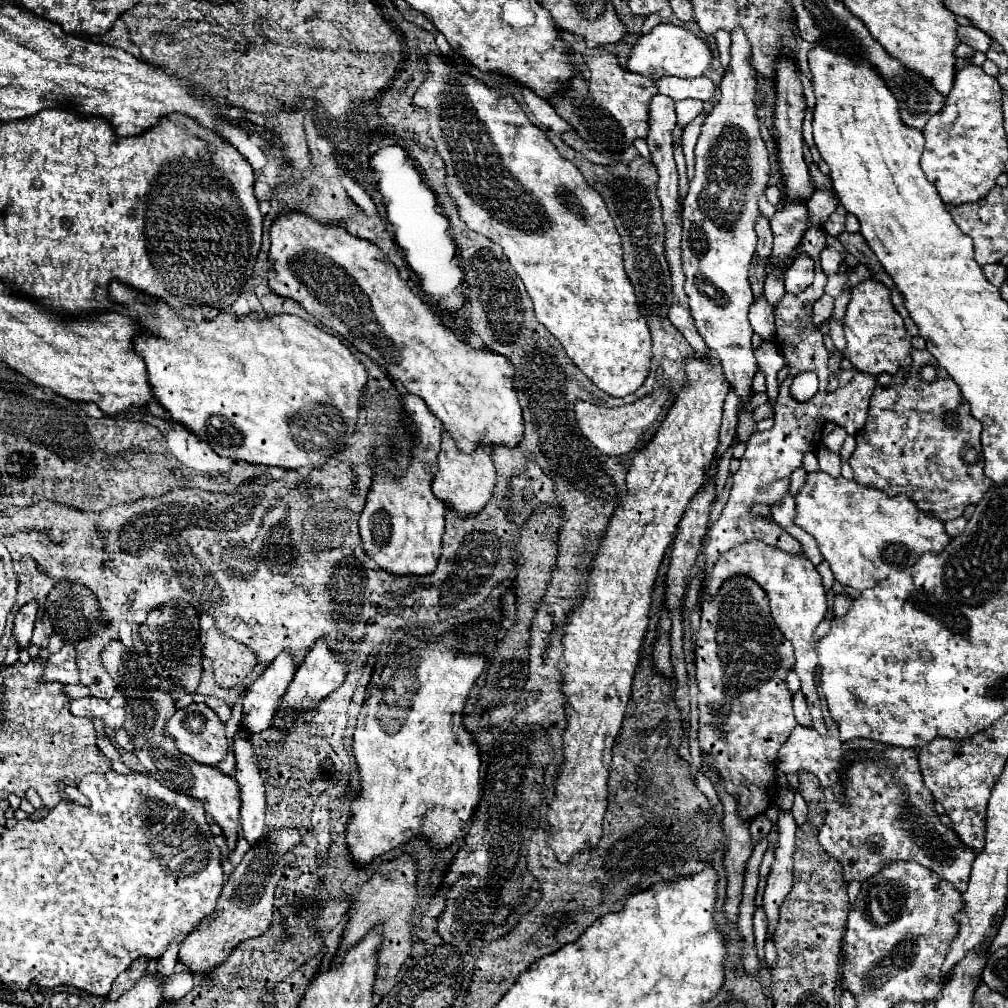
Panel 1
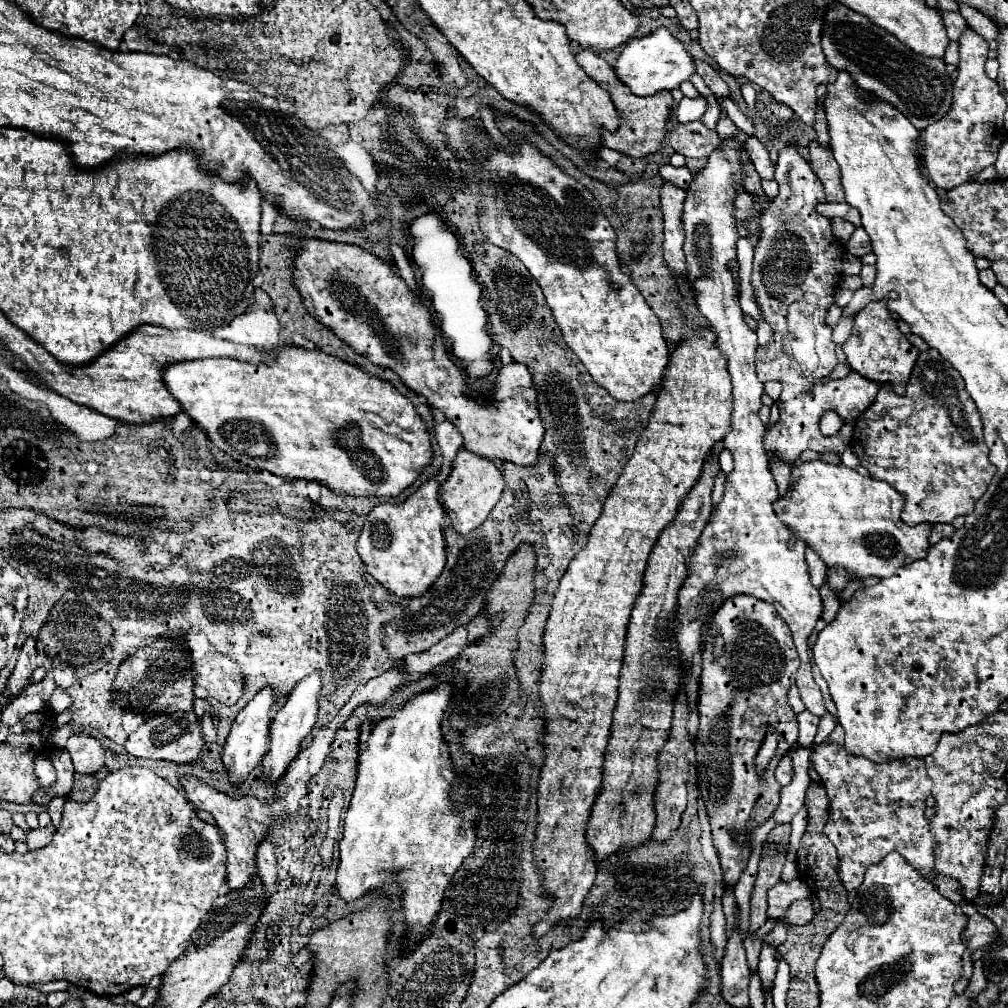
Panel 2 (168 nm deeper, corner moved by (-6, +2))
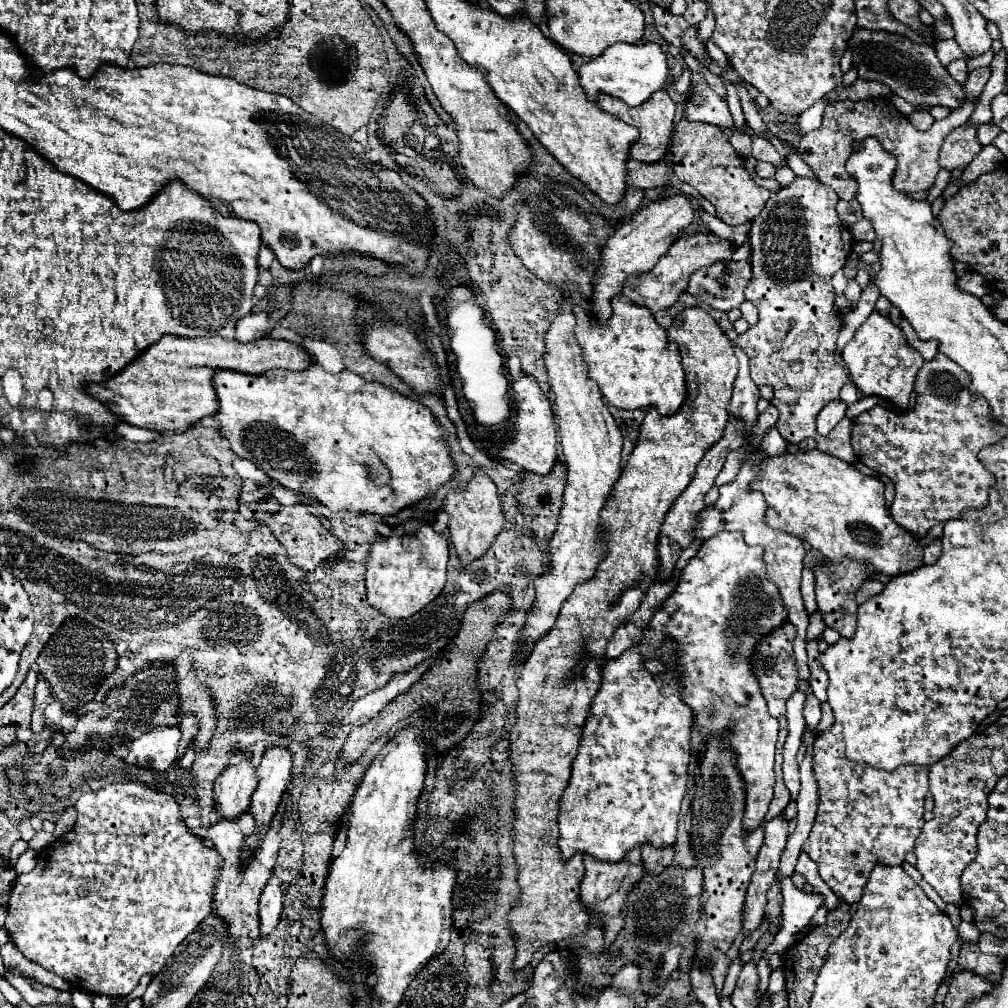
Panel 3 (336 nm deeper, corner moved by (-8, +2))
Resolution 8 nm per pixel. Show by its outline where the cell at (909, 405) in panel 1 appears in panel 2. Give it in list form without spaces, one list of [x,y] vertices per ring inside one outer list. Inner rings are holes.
[[[937,350],[919,354],[905,396],[897,396],[891,390],[891,384],[881,384],[875,402],[855,422],[851,448],[861,466],[869,470],[871,478],[885,480],[895,490],[905,494],[907,502],[903,510],[903,522],[909,526],[919,522],[953,522],[957,516],[971,514],[995,474],[995,466],[989,462],[989,448],[983,442],[983,426],[977,406],[971,402],[961,374],[955,372]]]

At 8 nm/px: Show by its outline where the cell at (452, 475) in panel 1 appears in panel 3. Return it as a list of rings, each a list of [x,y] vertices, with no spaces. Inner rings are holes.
[[[477,470],[473,480],[469,480],[469,484],[461,492],[453,492],[447,496],[445,512],[449,516],[451,542],[453,542],[455,552],[457,552],[463,566],[469,566],[471,562],[483,558],[483,554],[489,550],[495,536],[501,532],[501,528],[505,524],[505,516],[501,514],[501,502],[497,496],[497,488],[495,488],[493,480],[483,470]]]

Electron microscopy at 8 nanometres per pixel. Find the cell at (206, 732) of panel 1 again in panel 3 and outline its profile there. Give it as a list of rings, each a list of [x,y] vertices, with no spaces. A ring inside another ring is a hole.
[[[159,726],[157,730],[149,730],[149,734],[133,740],[125,762],[147,770],[167,770],[177,760],[179,738],[181,732],[177,726]]]

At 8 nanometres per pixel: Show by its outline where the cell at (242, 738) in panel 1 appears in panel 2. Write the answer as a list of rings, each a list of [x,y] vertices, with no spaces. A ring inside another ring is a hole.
[[[263,838],[259,842],[255,858],[257,858],[257,872],[267,886],[267,896],[271,896],[273,888],[275,888],[275,880],[277,880],[277,860],[275,860],[273,844],[269,838]]]

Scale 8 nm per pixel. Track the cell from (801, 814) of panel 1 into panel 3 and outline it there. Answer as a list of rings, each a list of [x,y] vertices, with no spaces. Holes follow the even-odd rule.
[[[785,878],[781,882],[781,892],[783,892],[783,918],[781,918],[781,928],[775,936],[775,940],[767,946],[765,958],[777,952],[787,952],[795,944],[795,934],[801,932],[809,920],[815,916],[815,912],[824,904],[821,894],[815,892],[803,892],[797,890],[791,882],[791,878]]]

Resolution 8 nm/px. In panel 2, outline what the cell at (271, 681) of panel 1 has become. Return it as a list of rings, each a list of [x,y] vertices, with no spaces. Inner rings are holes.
[[[265,686],[263,690],[259,690],[255,694],[255,698],[237,714],[233,726],[231,726],[231,732],[227,736],[227,742],[225,742],[225,748],[223,748],[223,764],[227,766],[229,770],[229,776],[231,776],[231,782],[233,784],[239,784],[247,778],[247,774],[261,762],[263,754],[267,752],[267,746],[269,746],[269,728],[271,728],[271,714],[275,710],[277,702],[275,702],[275,694],[269,686]]]

